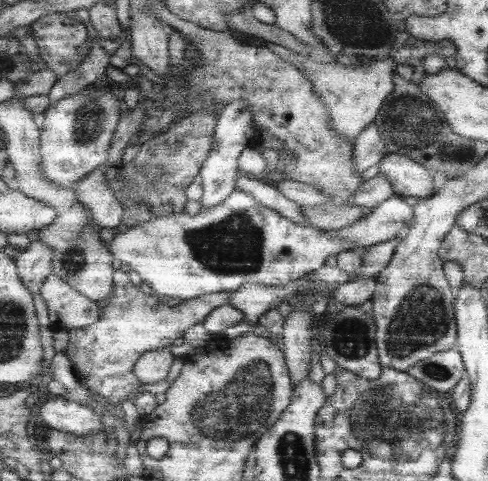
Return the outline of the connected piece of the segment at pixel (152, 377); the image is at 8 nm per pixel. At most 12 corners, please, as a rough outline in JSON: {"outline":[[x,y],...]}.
{"outline":[[171,347],[145,353],[137,363],[144,384],[164,382],[176,359]]}

